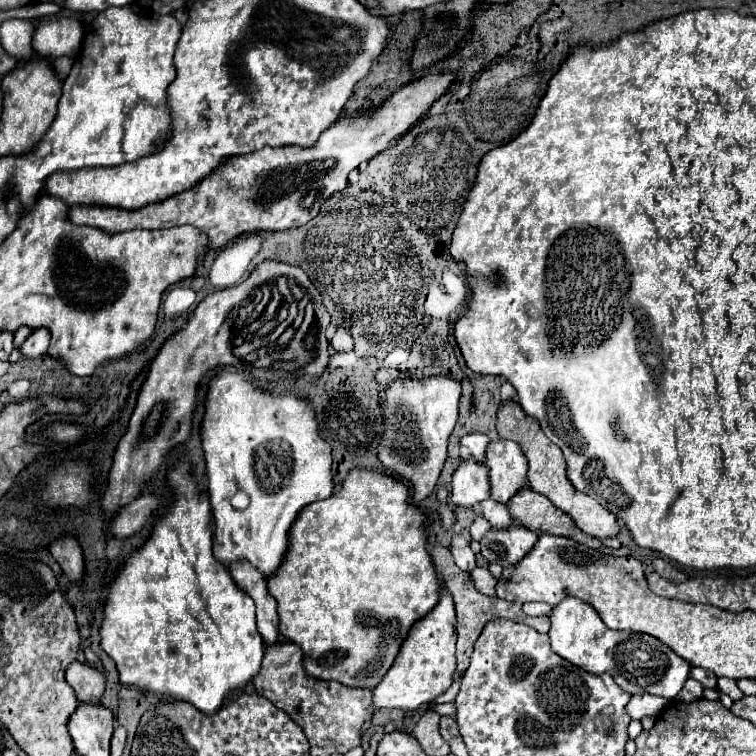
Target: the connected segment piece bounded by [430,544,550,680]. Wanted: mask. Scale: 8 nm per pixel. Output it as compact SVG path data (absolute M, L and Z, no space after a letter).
M434 544L430 556L432 556L432 562L434 562L438 574L440 574L442 580L444 580L444 586L448 588L448 592L450 592L452 598L454 598L456 614L458 614L458 626L456 626L456 632L458 632L458 652L456 652L456 656L458 656L458 668L456 668L456 672L454 672L454 680L458 680L460 676L464 676L464 672L466 672L466 668L468 668L468 664L470 664L470 656L472 656L472 650L474 650L474 642L478 640L478 636L480 636L482 628L486 626L486 622L496 620L496 618L508 618L508 620L514 620L514 622L524 622L524 624L536 628L536 630L542 632L542 634L546 634L546 632L550 630L550 618L548 618L548 616L532 618L532 616L526 616L526 614L522 612L522 606L516 604L516 602L506 602L506 600L500 600L500 598L496 598L496 596L484 596L484 594L480 594L480 592L474 588L472 578L454 564L454 558L452 558L452 554L450 554L448 548L444 548L444 546L440 546L440 544Z

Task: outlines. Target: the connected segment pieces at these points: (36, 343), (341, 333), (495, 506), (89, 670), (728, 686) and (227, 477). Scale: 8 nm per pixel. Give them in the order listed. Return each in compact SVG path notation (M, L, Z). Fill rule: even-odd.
M34 330L26 342L20 346L20 352L28 358L38 358L44 356L50 346L50 332L48 330Z
M340 326L340 328L336 330L336 334L334 334L334 338L332 338L330 342L332 342L334 350L338 350L338 352L348 352L348 350L352 350L352 336L350 336L350 332L348 332L344 326Z
M486 498L480 502L480 512L484 514L484 518L494 526L494 528L506 528L512 524L512 518L506 510L504 504L494 502L492 498Z
M76 660L66 668L66 682L74 688L80 702L98 702L104 692L104 676L96 668Z
M718 678L718 688L720 688L722 692L726 692L734 702L742 698L742 690L738 688L736 680L732 680L732 678Z
M222 370L218 372L210 382L208 382L208 394L206 394L206 404L204 404L204 418L202 418L202 448L204 448L204 458L206 458L206 472L208 472L208 494L210 494L210 504L212 504L212 514L214 514L214 556L228 566L228 562L236 562L236 560L248 560L252 562L264 576L272 574L274 570L280 568L282 558L286 554L288 548L288 530L292 526L292 522L296 520L298 512L306 506L312 504L316 500L324 500L332 494L332 446L318 434L318 422L316 422L316 414L310 406L308 400L298 398L292 392L286 394L274 394L270 390L262 390L252 386L240 372L236 370Z

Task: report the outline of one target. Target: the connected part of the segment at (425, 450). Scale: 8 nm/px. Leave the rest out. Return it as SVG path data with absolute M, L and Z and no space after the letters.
M404 376L392 380L384 388L382 396L382 436L378 444L378 458L386 470L410 482L414 488L412 500L420 502L428 498L438 482L442 466L446 462L448 438L458 420L460 382L448 376Z

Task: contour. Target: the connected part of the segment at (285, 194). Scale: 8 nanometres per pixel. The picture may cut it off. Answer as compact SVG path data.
M440 72L440 74L426 74L420 80L412 80L404 86L400 86L386 102L376 106L372 112L366 114L346 114L340 120L336 120L312 148L300 148L300 146L286 146L286 148L266 148L242 158L230 158L224 166L220 166L214 174L210 174L206 180L196 184L194 188L174 194L162 202L148 204L140 210L124 210L124 208L112 208L112 206L72 206L70 208L70 220L74 224L90 224L98 226L104 232L124 232L132 228L172 228L190 224L200 230L204 230L210 238L210 248L222 248L230 240L238 238L246 232L276 232L276 230L288 230L302 226L310 222L318 212L320 206L334 194L342 192L348 186L348 174L356 170L362 162L372 160L372 156L380 154L390 146L390 142L402 134L406 134L428 110L430 106L448 94L452 90L454 80L458 78L456 72Z

